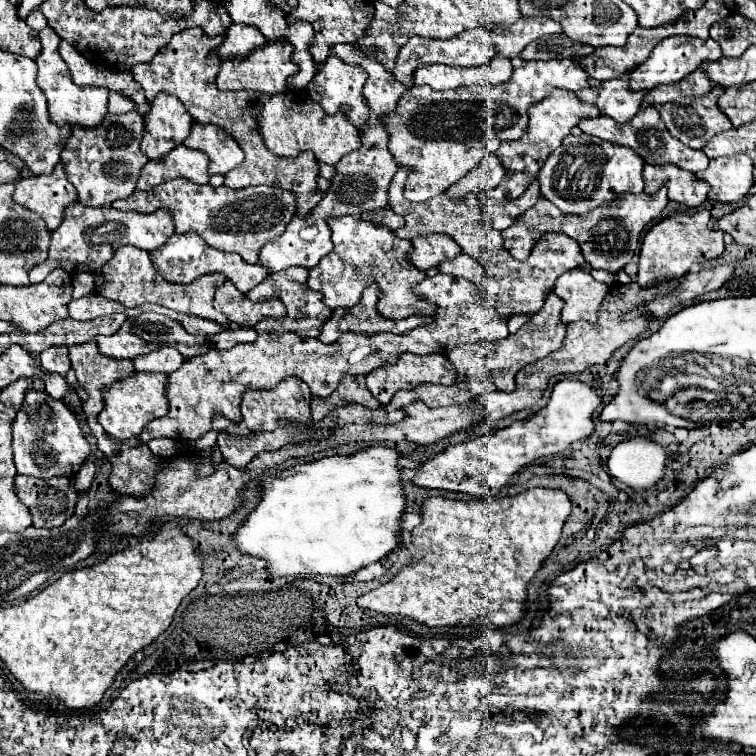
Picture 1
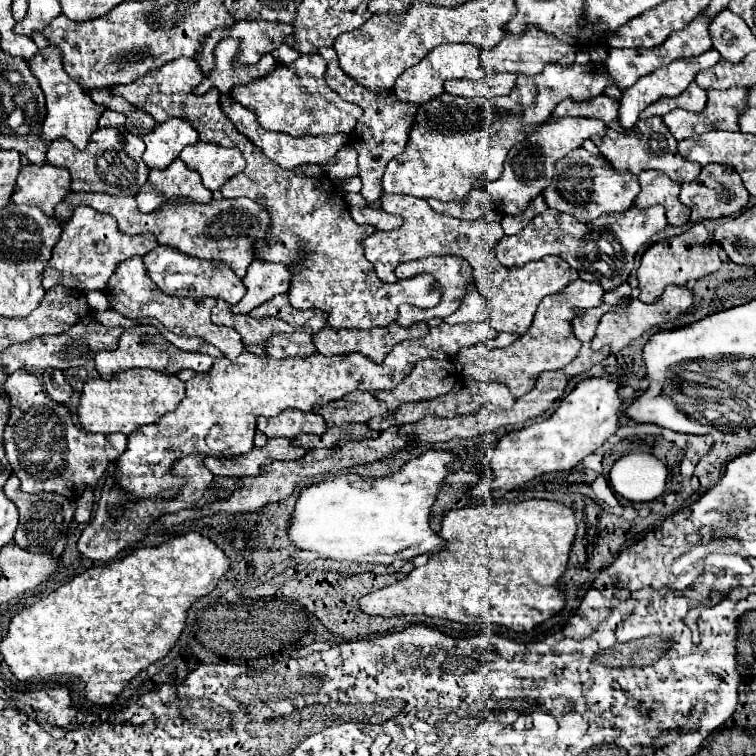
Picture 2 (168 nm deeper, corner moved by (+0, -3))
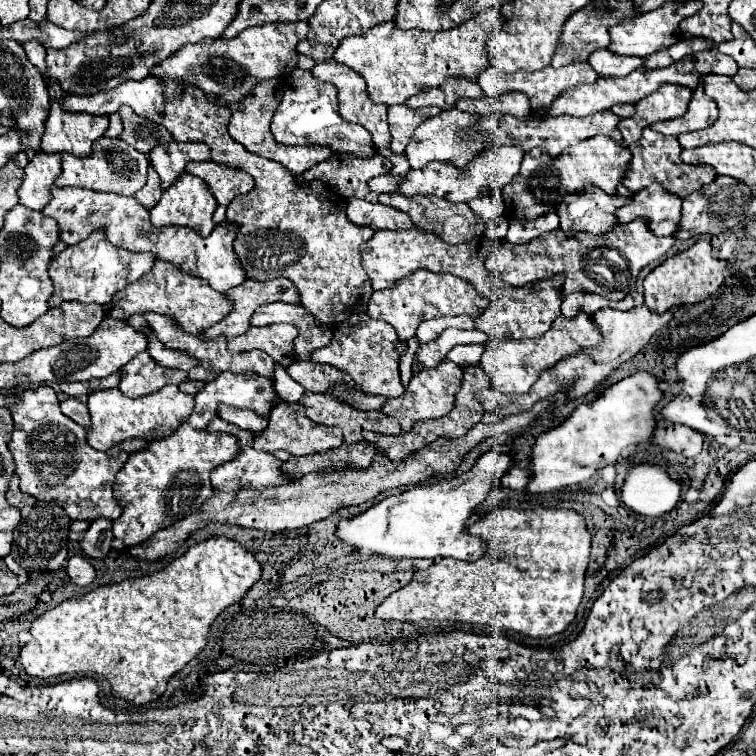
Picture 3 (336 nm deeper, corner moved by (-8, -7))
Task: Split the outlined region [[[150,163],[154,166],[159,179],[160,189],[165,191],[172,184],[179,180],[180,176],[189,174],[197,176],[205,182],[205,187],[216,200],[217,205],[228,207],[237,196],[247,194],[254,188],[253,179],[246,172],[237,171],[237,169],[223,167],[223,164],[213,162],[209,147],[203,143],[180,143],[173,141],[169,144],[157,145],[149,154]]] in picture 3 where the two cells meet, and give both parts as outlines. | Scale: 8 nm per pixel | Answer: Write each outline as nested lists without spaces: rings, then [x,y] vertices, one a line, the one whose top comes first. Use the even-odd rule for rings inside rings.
[[[180,143],[157,145],[149,154],[159,179],[160,189],[165,191],[185,175],[188,163],[204,163],[211,160],[209,147],[203,143]]]
[[[210,161],[204,163],[188,163],[185,174],[197,176],[205,182],[205,187],[216,200],[217,205],[228,207],[237,196],[247,194],[254,188],[253,179],[246,172],[223,167]]]

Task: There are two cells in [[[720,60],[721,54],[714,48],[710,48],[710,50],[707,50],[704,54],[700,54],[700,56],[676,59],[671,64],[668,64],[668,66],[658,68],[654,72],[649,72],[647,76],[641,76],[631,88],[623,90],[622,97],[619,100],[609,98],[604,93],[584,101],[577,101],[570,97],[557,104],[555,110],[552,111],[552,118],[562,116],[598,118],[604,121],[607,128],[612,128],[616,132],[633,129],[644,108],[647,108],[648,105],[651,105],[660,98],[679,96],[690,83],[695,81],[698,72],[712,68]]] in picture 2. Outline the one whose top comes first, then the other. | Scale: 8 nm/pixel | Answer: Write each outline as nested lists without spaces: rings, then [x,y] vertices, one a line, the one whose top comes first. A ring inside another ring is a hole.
[[[710,48],[710,50],[700,54],[700,56],[676,59],[668,66],[649,72],[647,76],[641,76],[631,88],[626,88],[622,92],[622,97],[619,99],[620,124],[625,129],[633,129],[644,108],[647,108],[648,105],[660,98],[679,96],[690,83],[695,81],[698,72],[712,68],[720,60],[721,54],[716,49]]]
[[[604,93],[584,101],[577,101],[571,97],[562,100],[552,111],[552,118],[562,116],[598,118],[604,121],[607,128],[616,132],[625,131],[619,119],[619,100],[609,98]]]

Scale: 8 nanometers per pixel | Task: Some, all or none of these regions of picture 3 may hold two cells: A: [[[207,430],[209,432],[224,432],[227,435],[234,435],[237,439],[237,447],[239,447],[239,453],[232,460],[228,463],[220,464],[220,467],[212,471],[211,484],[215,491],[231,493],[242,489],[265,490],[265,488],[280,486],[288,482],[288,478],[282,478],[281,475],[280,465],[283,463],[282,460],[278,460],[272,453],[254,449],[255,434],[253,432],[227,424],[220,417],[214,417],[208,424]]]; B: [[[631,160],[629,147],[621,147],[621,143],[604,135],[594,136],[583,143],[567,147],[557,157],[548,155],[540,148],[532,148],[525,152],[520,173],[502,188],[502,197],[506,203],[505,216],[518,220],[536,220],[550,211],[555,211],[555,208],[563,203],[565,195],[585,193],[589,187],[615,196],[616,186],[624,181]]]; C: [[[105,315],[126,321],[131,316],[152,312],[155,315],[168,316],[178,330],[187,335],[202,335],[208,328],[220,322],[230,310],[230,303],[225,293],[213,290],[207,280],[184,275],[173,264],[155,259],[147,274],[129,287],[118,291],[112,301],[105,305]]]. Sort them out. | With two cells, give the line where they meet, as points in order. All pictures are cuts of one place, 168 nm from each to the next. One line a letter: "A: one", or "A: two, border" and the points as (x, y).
A: one
B: one
C: one

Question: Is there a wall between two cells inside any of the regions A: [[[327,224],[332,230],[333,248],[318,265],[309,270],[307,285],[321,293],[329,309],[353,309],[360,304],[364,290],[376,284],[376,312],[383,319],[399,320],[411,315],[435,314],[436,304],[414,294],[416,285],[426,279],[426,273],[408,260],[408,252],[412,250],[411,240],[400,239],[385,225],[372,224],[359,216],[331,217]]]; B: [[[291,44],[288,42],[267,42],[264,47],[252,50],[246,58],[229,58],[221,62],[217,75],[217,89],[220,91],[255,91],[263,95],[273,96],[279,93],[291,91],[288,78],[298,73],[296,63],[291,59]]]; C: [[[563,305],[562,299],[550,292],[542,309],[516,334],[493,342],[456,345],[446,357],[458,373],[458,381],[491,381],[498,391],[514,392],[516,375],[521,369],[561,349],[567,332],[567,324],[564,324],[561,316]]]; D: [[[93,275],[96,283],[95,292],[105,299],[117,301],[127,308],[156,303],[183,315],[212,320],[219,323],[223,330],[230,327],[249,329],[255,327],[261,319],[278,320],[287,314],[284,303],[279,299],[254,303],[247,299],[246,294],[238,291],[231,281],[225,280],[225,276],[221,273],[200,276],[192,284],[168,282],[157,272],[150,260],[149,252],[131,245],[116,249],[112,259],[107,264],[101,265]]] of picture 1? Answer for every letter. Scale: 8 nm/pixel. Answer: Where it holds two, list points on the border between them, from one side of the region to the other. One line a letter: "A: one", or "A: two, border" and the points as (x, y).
A: one
B: one
C: one
D: two, border (225, 280), (215, 290), (212, 305), (227, 317), (232, 326)

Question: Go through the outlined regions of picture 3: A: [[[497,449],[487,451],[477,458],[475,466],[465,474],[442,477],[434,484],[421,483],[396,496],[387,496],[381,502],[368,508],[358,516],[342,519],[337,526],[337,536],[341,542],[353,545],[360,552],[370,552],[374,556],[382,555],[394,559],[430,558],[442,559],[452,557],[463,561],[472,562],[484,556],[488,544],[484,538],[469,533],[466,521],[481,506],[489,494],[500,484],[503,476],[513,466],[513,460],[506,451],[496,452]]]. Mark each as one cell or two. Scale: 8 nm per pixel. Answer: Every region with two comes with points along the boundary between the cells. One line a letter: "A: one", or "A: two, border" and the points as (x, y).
A: one

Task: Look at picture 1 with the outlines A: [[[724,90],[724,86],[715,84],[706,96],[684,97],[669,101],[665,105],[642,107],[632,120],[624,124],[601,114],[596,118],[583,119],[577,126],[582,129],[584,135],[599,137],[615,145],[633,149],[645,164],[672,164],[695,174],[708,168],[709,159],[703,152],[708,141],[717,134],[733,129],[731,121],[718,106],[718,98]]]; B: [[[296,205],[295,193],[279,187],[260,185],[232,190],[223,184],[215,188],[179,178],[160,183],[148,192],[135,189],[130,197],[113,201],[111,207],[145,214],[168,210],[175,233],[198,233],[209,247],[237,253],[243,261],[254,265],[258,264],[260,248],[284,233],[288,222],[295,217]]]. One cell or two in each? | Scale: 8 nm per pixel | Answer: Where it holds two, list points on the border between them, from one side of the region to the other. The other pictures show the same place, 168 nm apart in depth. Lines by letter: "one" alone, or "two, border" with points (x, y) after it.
A: two, border (657, 106), (660, 120), (672, 136), (683, 144), (702, 150)
B: one

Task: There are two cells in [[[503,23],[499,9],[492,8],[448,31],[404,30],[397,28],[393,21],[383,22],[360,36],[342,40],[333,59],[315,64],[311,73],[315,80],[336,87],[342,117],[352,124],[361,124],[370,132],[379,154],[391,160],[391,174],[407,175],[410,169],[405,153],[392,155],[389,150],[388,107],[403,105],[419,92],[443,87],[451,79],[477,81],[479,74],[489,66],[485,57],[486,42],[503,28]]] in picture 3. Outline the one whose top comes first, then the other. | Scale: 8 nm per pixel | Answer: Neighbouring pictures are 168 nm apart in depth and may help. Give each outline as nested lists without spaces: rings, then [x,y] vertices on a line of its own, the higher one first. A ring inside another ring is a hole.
[[[499,9],[484,10],[474,18],[459,24],[448,31],[426,32],[418,29],[404,30],[397,28],[394,22],[383,22],[375,28],[364,32],[360,36],[348,37],[342,40],[333,60],[339,64],[345,64],[356,75],[360,75],[367,84],[368,95],[376,104],[392,106],[405,104],[408,99],[419,92],[428,91],[429,88],[443,87],[443,84],[451,79],[468,79],[477,81],[479,74],[489,66],[485,57],[485,45],[488,38],[503,28],[504,18]]]
[[[326,60],[324,63],[315,64],[311,71],[313,78],[319,82],[330,83],[337,89],[337,104],[340,107],[341,115],[344,120],[352,124],[361,124],[372,136],[372,141],[376,145],[378,152],[382,156],[387,156],[392,162],[391,174],[407,175],[409,173],[408,159],[405,153],[392,155],[389,150],[389,142],[391,140],[389,123],[387,120],[388,107],[384,104],[376,104],[368,95],[367,84],[360,75],[356,75],[351,68],[345,64],[339,64],[336,60]]]

